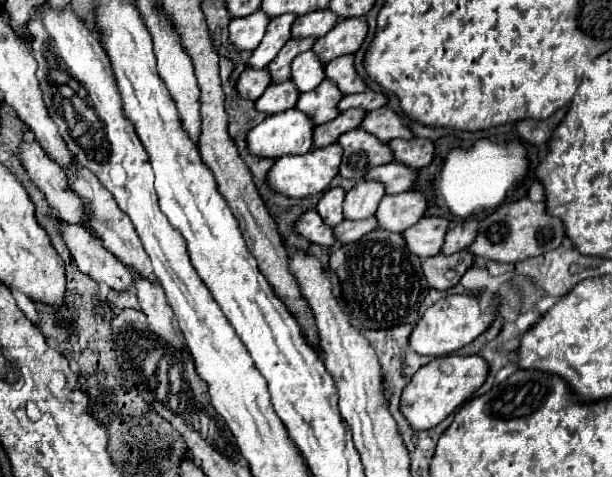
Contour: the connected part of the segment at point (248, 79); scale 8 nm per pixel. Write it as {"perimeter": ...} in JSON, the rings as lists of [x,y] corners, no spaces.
{"perimeter":[[[246,69],[240,75],[236,89],[242,97],[252,97],[256,101],[264,93],[264,89],[270,85],[270,81],[272,81],[272,77],[270,77],[268,69]]]}

